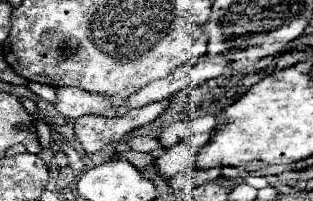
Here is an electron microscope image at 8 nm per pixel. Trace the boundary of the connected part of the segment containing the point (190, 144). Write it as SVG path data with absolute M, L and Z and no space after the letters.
M202 133L202 135L190 135L184 141L176 143L174 147L166 149L160 157L156 157L154 161L154 169L164 177L170 179L176 173L184 173L194 169L194 159L200 147L204 147L208 143L212 133Z

